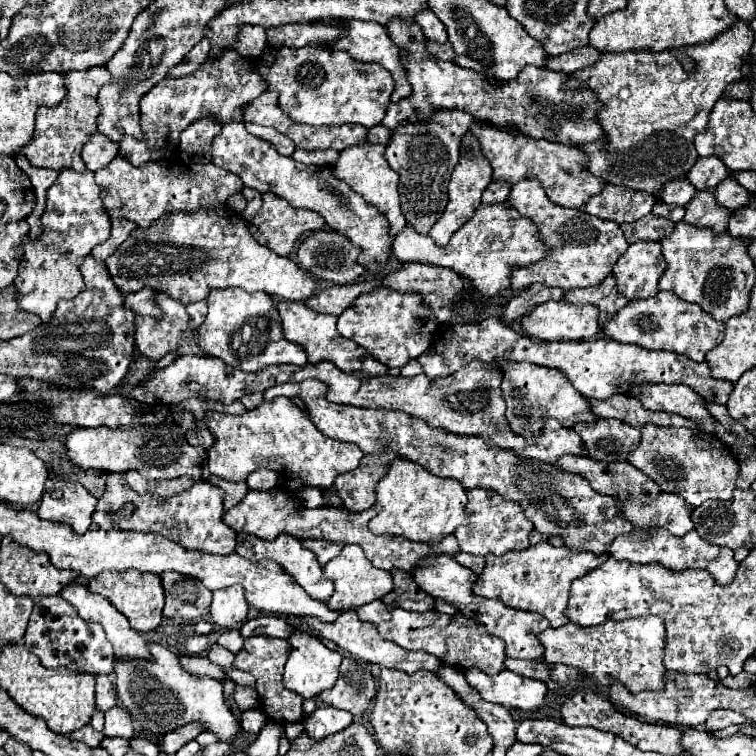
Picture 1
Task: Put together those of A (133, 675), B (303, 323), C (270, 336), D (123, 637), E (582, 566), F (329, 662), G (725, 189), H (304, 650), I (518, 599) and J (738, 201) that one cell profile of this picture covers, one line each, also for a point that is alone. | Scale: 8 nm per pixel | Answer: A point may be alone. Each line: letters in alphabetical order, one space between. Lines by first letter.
A
B
C
D
E I
F H
G J

